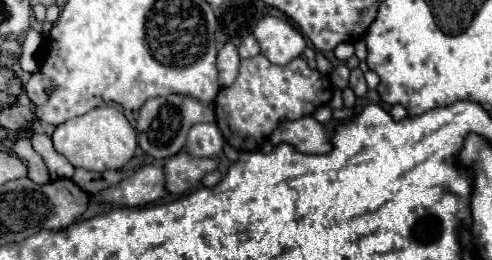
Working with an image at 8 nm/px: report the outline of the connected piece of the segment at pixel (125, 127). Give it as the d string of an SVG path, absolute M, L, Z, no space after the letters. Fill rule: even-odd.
M97 106L91 112L71 118L65 124L57 126L53 132L53 146L63 154L75 168L85 168L91 172L121 170L135 154L137 134L129 124L125 114L115 106Z

